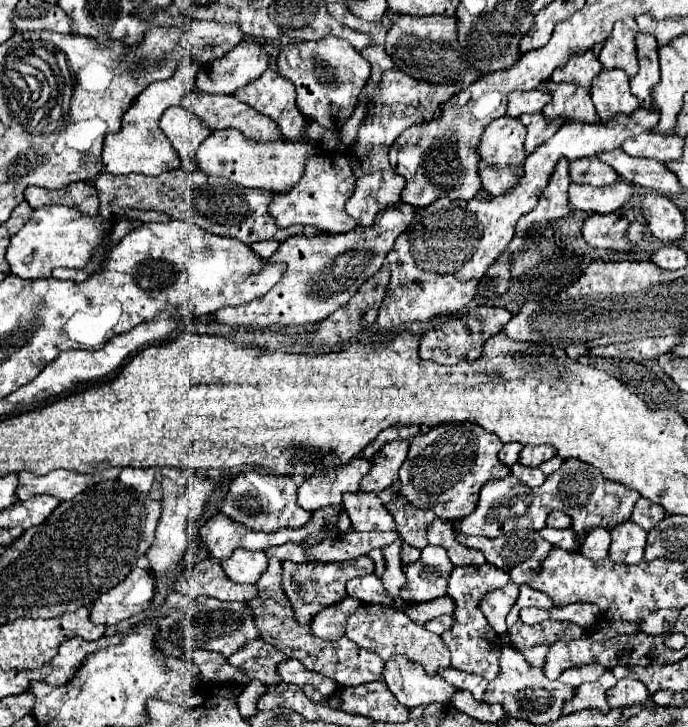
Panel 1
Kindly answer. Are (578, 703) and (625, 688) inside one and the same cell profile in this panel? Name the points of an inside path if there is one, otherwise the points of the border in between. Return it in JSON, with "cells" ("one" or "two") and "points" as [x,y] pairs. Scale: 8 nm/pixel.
{"cells":"two","points":[[610,709],[610,706],[607,702],[606,693],[612,687],[614,687],[614,685],[616,685],[617,680]]}

